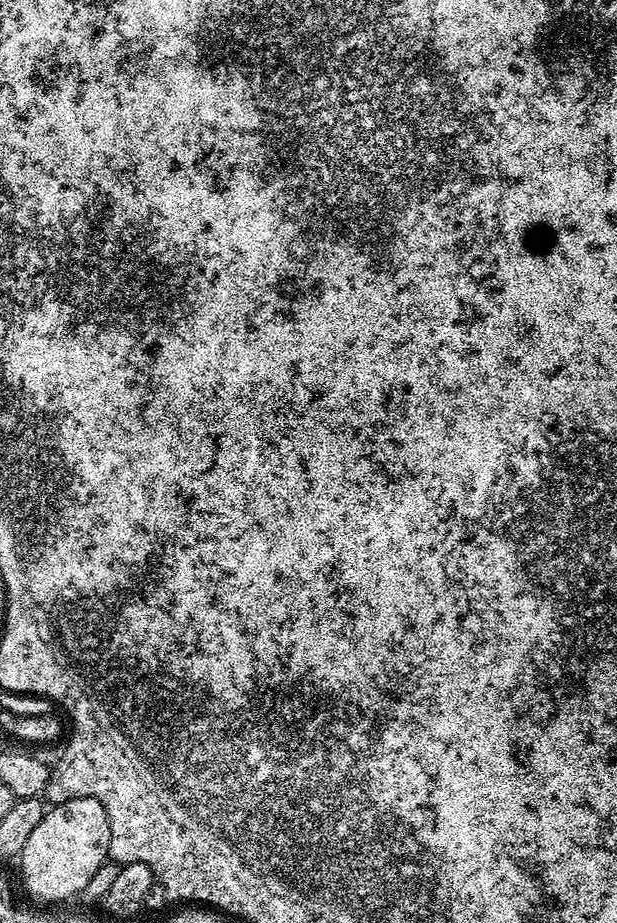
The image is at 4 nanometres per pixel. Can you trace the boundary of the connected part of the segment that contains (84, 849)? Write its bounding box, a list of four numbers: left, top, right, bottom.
[18,798,110,900]

